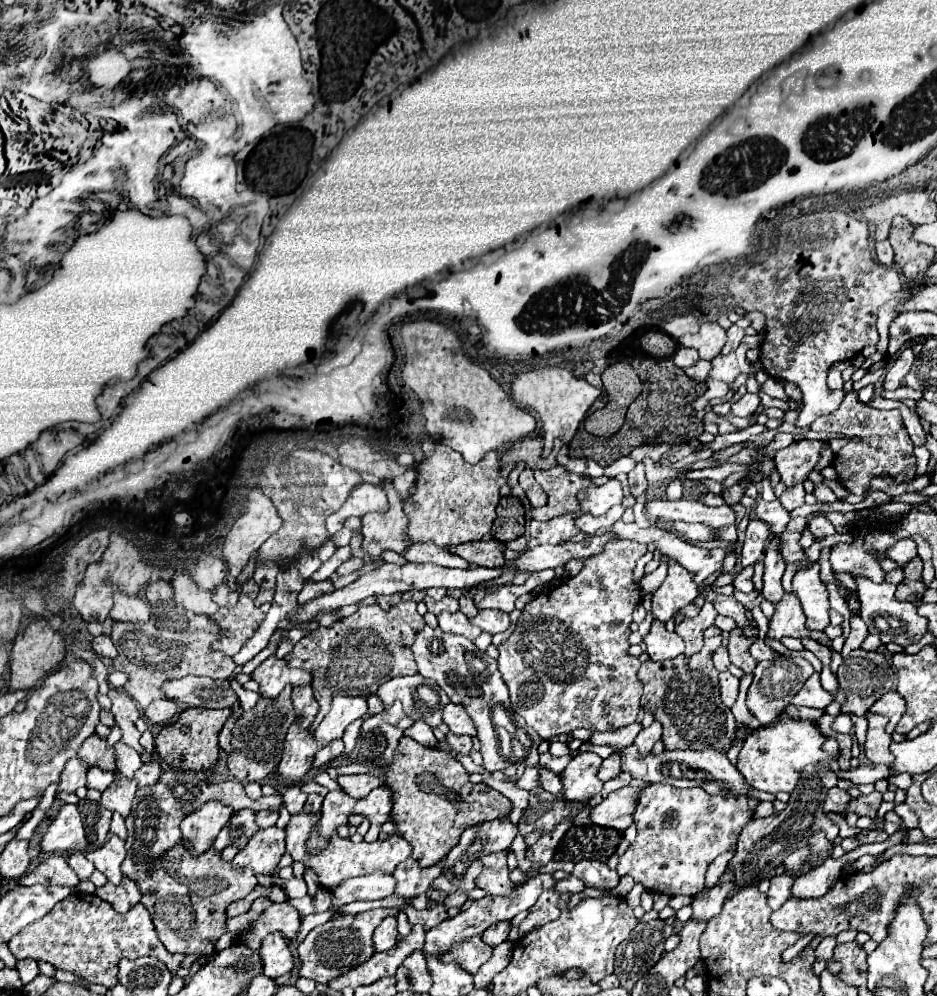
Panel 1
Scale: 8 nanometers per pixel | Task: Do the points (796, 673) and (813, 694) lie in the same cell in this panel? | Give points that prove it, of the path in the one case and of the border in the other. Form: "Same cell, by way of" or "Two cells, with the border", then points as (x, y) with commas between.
Two cells, with the border (791, 703), (791, 700), (797, 695), (797, 692), (799, 692), (799, 690), (803, 688), (805, 682), (814, 674), (814, 672)

